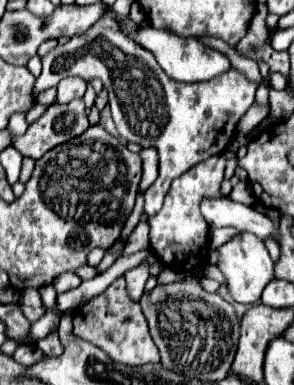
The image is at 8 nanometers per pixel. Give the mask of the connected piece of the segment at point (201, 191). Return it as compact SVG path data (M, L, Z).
M210 155L206 161L194 165L184 175L176 177L172 181L170 191L166 193L164 207L160 213L148 219L150 223L150 247L160 257L162 263L166 263L172 269L190 271L202 263L206 257L206 245L208 245L208 223L202 217L198 203L206 193L220 193L220 183L224 179L224 155Z

